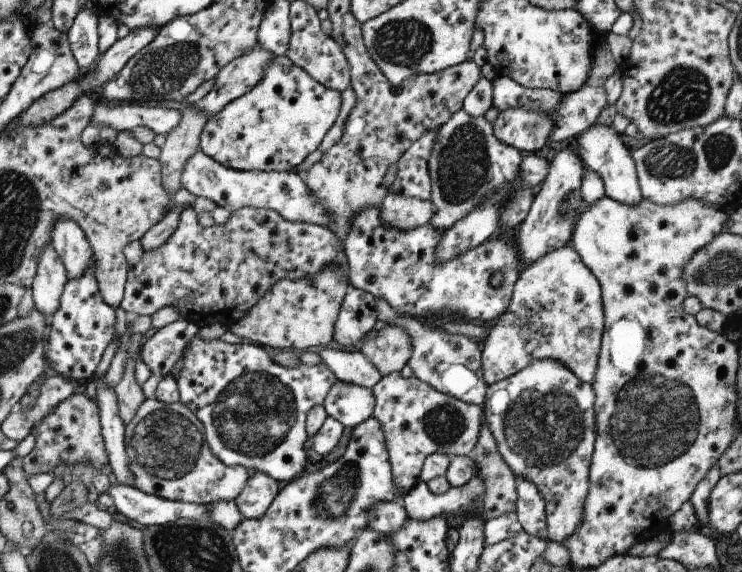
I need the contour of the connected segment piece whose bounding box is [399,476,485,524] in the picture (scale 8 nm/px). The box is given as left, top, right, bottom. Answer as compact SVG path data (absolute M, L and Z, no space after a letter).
M473 476L463 486L451 488L445 494L435 496L429 492L426 483L417 481L417 484L405 493L399 503L408 513L411 520L429 520L433 516L443 516L455 524L467 516L467 506L473 506L481 500L485 492L483 480Z

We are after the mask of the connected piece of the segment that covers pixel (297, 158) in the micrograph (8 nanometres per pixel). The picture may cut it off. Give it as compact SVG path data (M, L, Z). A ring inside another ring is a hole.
M274 57L264 67L261 79L245 95L229 102L202 127L198 149L218 164L239 171L294 171L316 150L335 122L341 105L340 93L312 80L286 57Z

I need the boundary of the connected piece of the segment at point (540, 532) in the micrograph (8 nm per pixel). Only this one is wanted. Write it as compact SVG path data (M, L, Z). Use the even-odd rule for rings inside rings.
M514 476L514 480L515 492L517 492L515 516L522 530L529 536L541 538L546 543L549 542L543 497L537 492L531 480L525 480L521 476Z

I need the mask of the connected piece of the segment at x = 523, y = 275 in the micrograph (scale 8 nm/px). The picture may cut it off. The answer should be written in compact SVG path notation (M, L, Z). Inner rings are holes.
M566 244L521 269L507 310L497 318L497 323L482 342L478 343L481 348L483 379L487 386L493 385L516 374L528 366L531 360L549 358L560 361L580 382L591 385L596 372L603 330L604 313L598 281L581 263L569 244Z

